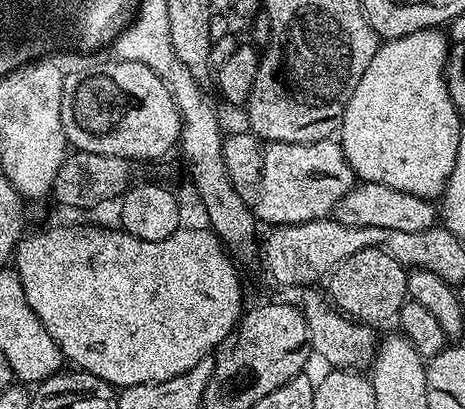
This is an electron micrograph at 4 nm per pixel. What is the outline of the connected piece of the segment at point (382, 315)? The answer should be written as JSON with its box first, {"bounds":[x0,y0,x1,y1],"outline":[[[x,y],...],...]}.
{"bounds":[327,247,409,325],"outline":[[[381,247],[362,249],[354,257],[346,257],[327,276],[327,294],[331,302],[343,311],[349,319],[355,319],[369,325],[377,325],[383,319],[399,316],[400,306],[409,298],[407,279],[409,272],[396,260],[390,257]]]}

